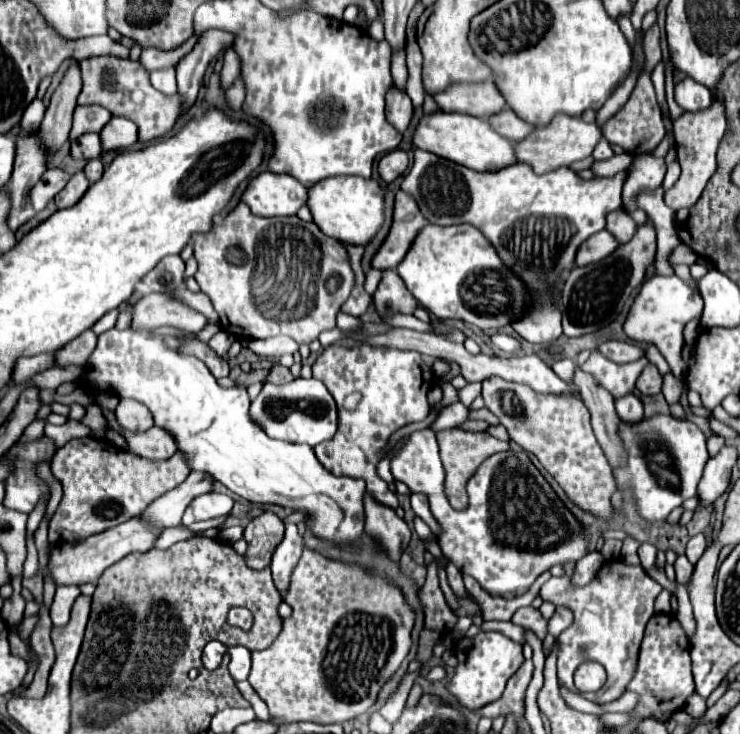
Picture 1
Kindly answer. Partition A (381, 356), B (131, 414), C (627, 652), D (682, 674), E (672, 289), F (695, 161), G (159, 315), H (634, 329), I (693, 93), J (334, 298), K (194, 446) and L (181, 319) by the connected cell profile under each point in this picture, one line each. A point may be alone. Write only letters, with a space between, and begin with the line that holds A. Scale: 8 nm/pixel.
A
B
C
D
E H
F
G L
I
J
K

